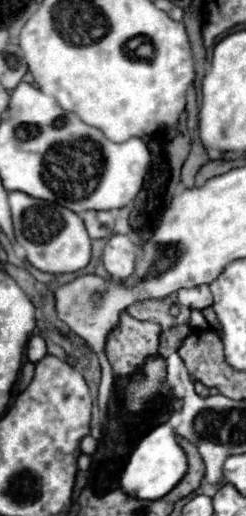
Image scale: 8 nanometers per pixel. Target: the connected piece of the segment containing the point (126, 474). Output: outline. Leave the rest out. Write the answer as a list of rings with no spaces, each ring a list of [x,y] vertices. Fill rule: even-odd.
[[[160,424],[158,428],[148,432],[130,452],[128,462],[120,476],[120,488],[122,492],[138,500],[158,500],[166,496],[170,488],[174,488],[178,480],[182,480],[184,474],[186,474],[186,454],[178,446],[170,424]]]

